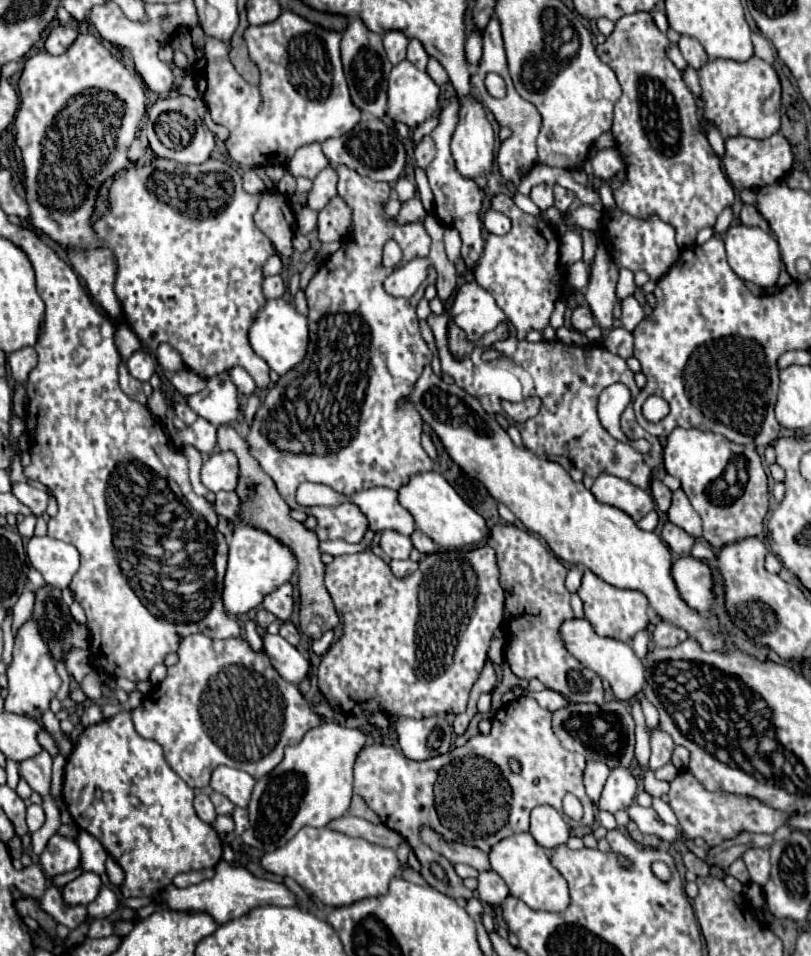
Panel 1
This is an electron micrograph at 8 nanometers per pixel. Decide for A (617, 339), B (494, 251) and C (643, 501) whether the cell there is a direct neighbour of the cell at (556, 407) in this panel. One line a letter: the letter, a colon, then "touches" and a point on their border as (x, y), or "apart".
A: touches (613, 352)
B: touches (491, 296)
C: touches (624, 479)

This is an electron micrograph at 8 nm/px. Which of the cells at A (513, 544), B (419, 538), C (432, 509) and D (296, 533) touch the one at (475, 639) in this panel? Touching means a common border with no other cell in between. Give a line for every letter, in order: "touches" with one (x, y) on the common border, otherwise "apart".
A: touches (497, 567)
B: touches (430, 552)
C: touches (456, 548)
D: touches (330, 595)

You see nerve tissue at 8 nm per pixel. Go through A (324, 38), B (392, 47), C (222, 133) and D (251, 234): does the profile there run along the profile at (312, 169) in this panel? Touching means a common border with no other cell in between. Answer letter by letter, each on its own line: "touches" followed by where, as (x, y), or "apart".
A: touches (302, 146)
B: apart
C: apart
D: apart

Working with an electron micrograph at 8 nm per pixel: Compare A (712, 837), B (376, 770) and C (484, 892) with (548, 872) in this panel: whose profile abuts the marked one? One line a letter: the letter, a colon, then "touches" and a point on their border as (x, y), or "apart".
A: apart
B: touches (505, 837)
C: touches (502, 879)

